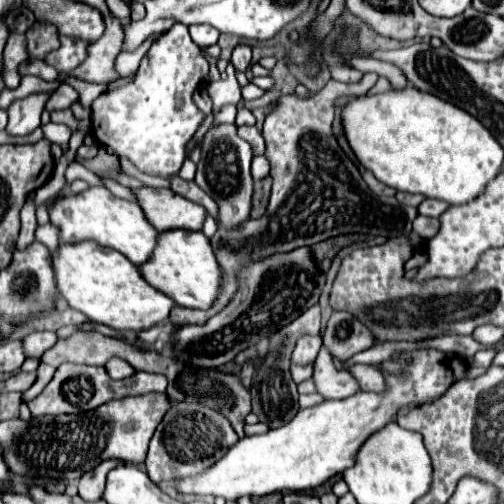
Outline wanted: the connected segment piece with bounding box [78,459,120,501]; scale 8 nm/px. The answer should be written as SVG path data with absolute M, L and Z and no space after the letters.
M110 459L110 461L102 461L98 467L94 467L94 469L88 471L88 473L84 473L84 475L80 477L80 483L78 483L78 495L80 495L84 501L102 499L106 475L108 475L108 471L114 469L116 465L120 465L120 461Z

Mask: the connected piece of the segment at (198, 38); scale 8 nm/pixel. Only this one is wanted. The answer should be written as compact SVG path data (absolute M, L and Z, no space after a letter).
M192 25L192 27L190 27L190 37L192 37L192 41L196 41L202 49L214 45L214 43L218 41L218 35L220 35L220 33L218 33L214 27L210 27L210 25Z

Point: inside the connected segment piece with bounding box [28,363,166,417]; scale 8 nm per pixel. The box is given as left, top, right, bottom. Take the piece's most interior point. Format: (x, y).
(74, 388)

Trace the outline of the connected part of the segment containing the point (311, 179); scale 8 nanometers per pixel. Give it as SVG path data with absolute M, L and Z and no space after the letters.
M366 73L360 83L352 85L330 79L326 87L318 91L314 97L308 99L300 99L296 95L280 97L278 107L266 115L262 129L264 141L268 145L266 157L272 167L270 175L274 179L268 209L260 219L244 223L238 231L224 231L218 227L210 243L224 269L224 285L220 299L208 311L174 307L174 311L170 313L172 323L202 325L220 309L224 309L224 305L232 299L236 291L236 271L240 263L244 263L246 259L260 259L262 255L292 251L304 245L316 245L324 239L344 233L372 231L372 235L392 237L412 229L412 221L416 219L418 211L400 205L394 197L374 197L374 193L368 191L368 185L364 183L360 171L340 149L332 133L334 123L332 111L336 101L340 97L366 95L374 87L376 79L378 79L376 73Z

